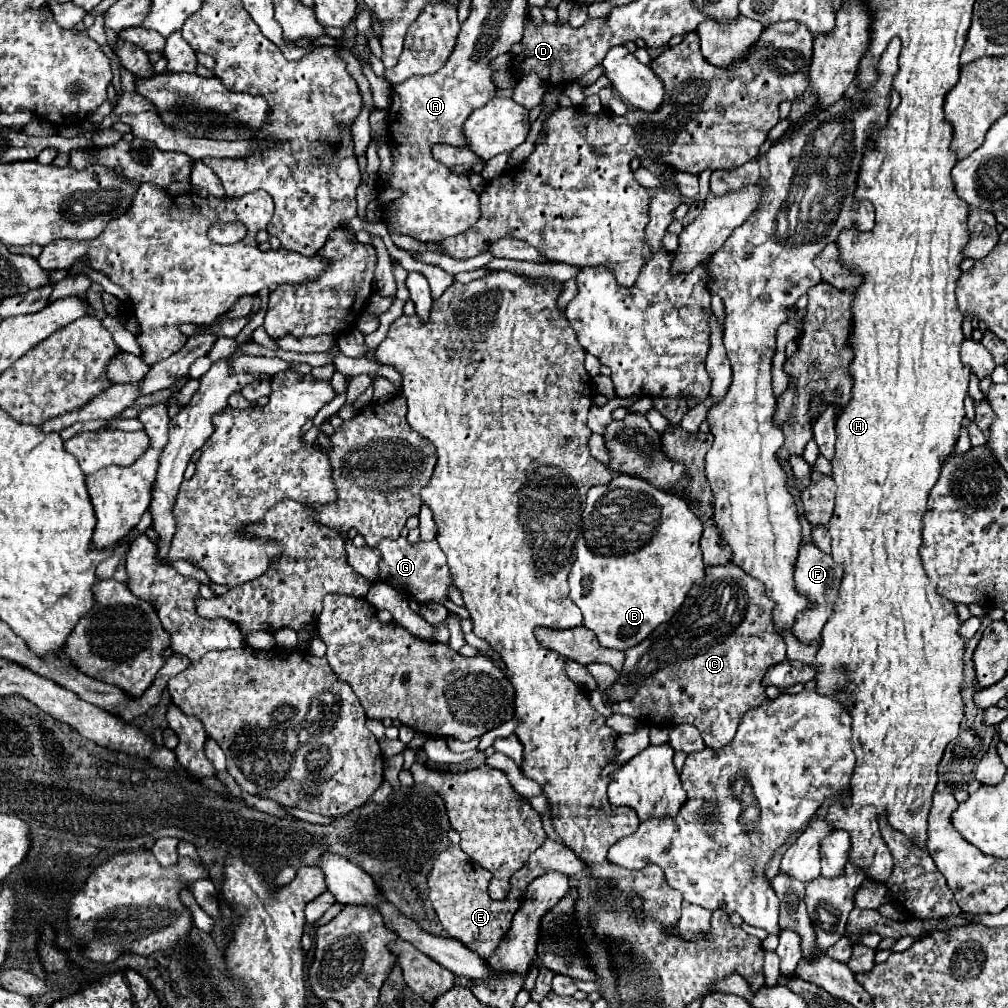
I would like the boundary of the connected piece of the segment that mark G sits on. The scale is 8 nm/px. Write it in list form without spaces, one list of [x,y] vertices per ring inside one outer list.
[[[399,536],[397,540],[385,538],[375,548],[381,550],[379,574],[377,574],[379,582],[393,586],[397,592],[403,592],[407,598],[415,598],[415,602],[419,604],[427,604],[429,600],[445,604],[445,600],[449,600],[449,588],[455,584],[449,566],[445,562],[445,554],[439,548],[437,540],[419,540],[411,544],[407,538]]]

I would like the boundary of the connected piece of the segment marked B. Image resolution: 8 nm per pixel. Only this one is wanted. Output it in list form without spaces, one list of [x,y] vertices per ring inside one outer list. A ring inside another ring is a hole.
[[[621,474],[605,486],[593,486],[587,492],[583,530],[575,542],[577,558],[569,572],[571,600],[583,612],[583,626],[595,632],[605,648],[627,650],[645,640],[659,624],[669,622],[685,602],[689,590],[705,580],[699,550],[701,532],[703,524],[683,498],[659,490],[641,478]]]

